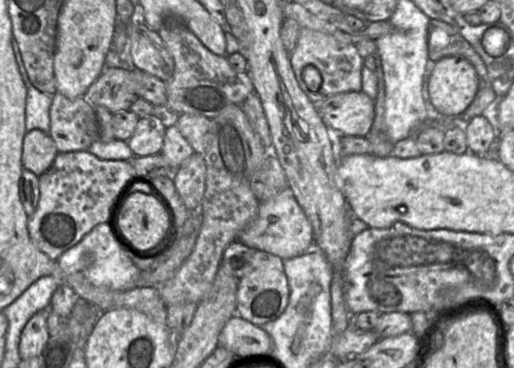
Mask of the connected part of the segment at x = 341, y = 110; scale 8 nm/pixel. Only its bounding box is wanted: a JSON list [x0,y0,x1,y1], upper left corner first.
[315,91,375,137]

